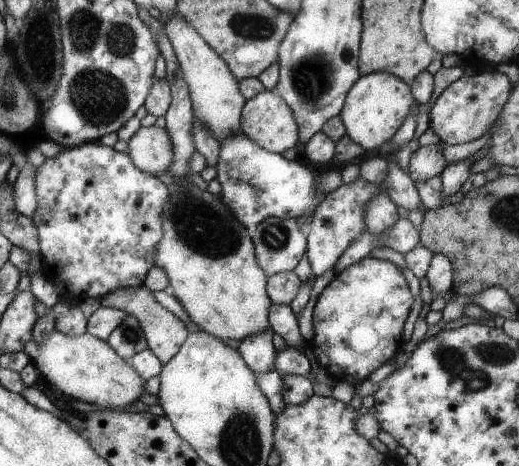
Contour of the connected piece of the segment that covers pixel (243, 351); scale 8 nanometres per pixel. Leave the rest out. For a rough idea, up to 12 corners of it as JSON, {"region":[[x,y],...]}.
{"region":[[273,331],[240,341],[237,351],[255,373],[274,370]]}

